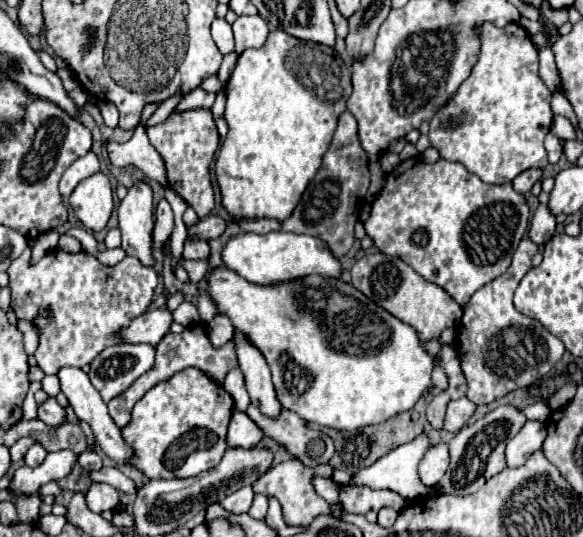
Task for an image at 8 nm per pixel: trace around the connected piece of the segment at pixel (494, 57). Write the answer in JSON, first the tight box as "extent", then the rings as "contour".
{"extent":[428,22,554,184],"contour":[[[484,22],[474,30],[480,40],[478,60],[470,76],[456,90],[456,94],[430,120],[428,138],[444,160],[454,160],[464,164],[466,170],[476,174],[482,182],[504,184],[512,182],[520,172],[528,168],[534,166],[544,168],[548,164],[544,150],[544,136],[550,132],[554,116],[550,110],[552,92],[544,86],[538,74],[540,64],[538,64],[536,46],[532,44],[530,34],[520,24],[507,24],[503,28],[498,28],[492,22]]]}

